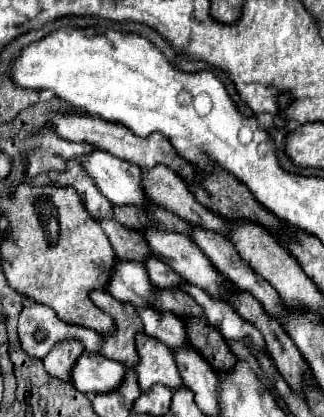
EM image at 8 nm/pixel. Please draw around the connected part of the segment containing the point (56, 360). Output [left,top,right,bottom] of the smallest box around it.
[42,340,84,380]

